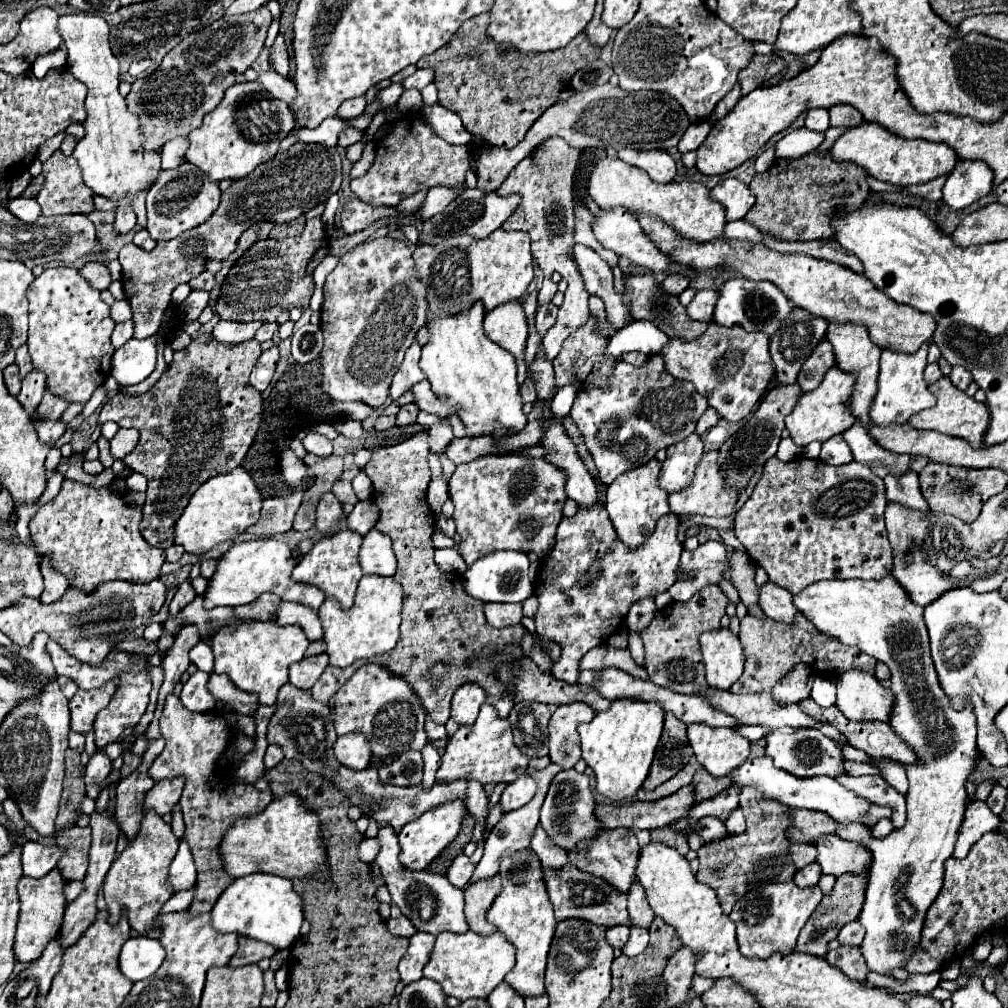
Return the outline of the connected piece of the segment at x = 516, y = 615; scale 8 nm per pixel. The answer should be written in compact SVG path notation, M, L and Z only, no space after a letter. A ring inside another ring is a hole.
M486 604L484 606L486 612L486 620L490 626L494 628L506 628L506 626L514 626L520 624L522 620L522 604Z

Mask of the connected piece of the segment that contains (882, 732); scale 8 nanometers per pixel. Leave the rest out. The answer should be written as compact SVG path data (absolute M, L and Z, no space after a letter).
M804 698L798 702L798 706L812 718L820 720L820 722L828 722L832 724L842 736L846 736L846 740L850 742L850 746L858 748L858 750L864 750L872 760L878 760L878 758L892 758L892 760L898 760L902 764L912 764L916 762L916 756L914 752L892 732L890 724L886 722L852 722L848 718L844 718L844 714L840 714L840 710L836 706L828 706L828 708L822 708L822 706L816 706L816 702L812 702L810 698Z

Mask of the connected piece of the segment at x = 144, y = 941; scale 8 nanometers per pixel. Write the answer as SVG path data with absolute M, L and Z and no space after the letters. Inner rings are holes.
M148 936L128 938L120 950L120 970L132 982L152 976L164 960L164 948L158 940Z

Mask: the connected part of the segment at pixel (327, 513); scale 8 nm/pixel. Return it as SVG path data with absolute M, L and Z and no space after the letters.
M328 492L328 494L322 494L320 502L318 502L318 508L316 508L316 522L314 522L314 530L320 532L320 534L328 534L334 530L334 526L344 518L344 512L340 508L340 502L338 498Z

